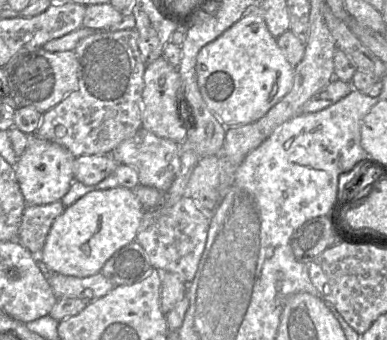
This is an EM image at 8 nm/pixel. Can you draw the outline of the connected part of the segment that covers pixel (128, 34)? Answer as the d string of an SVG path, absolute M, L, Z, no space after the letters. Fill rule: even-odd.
M135 29L96 31L82 39L74 49L79 61L77 90L42 114L35 136L56 143L76 158L107 155L142 127L142 93L145 64L138 48Z

